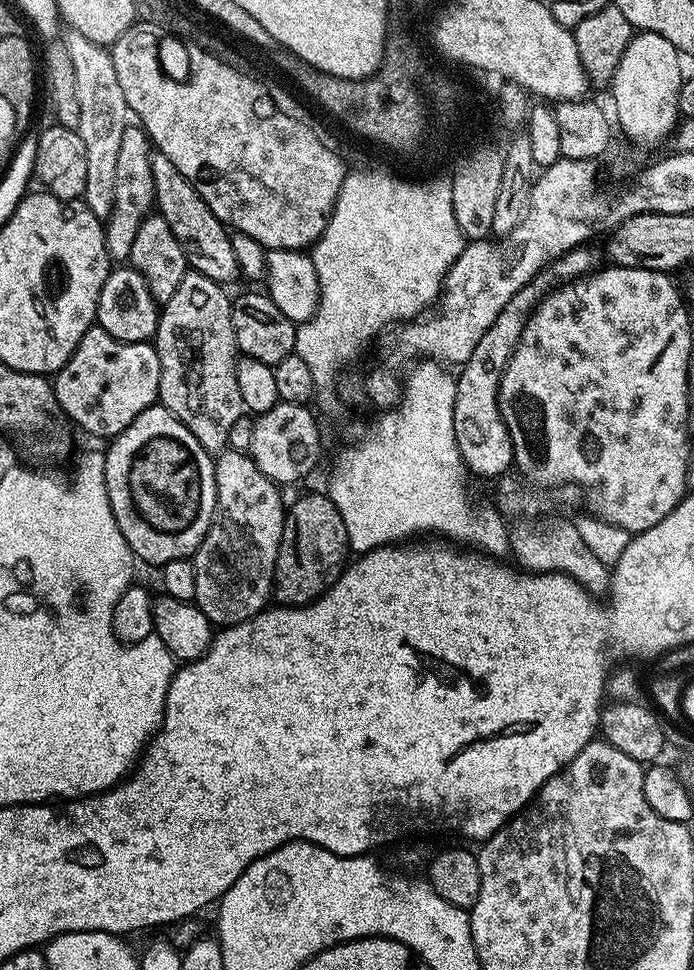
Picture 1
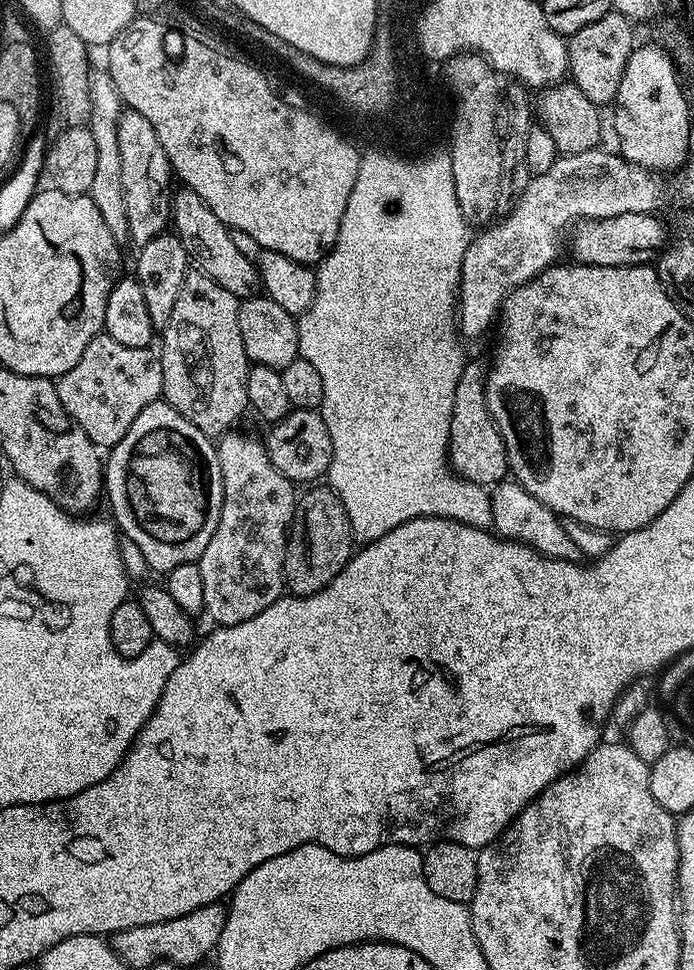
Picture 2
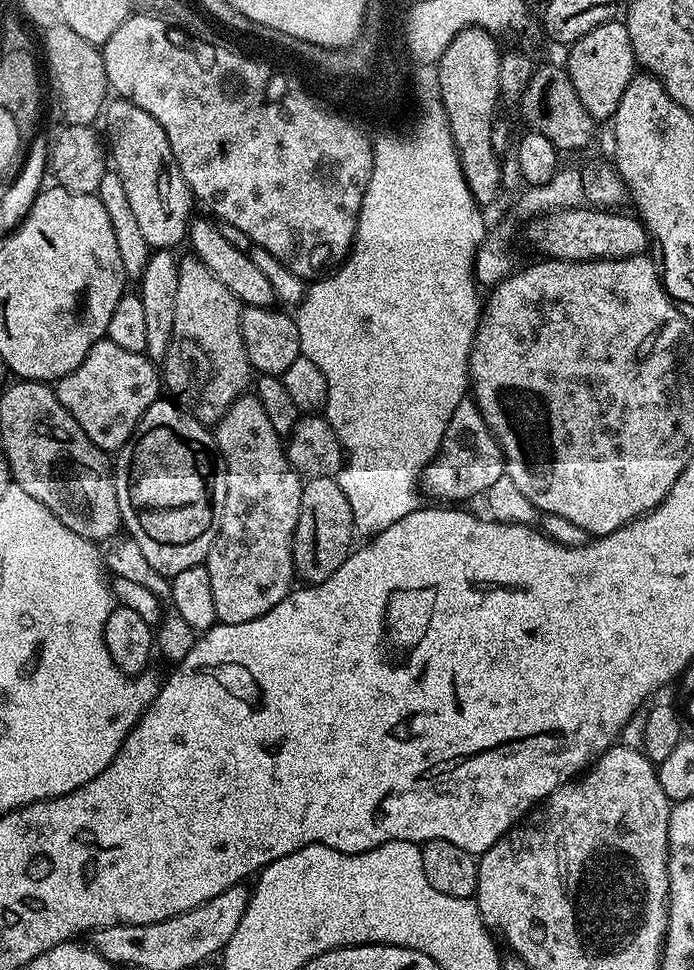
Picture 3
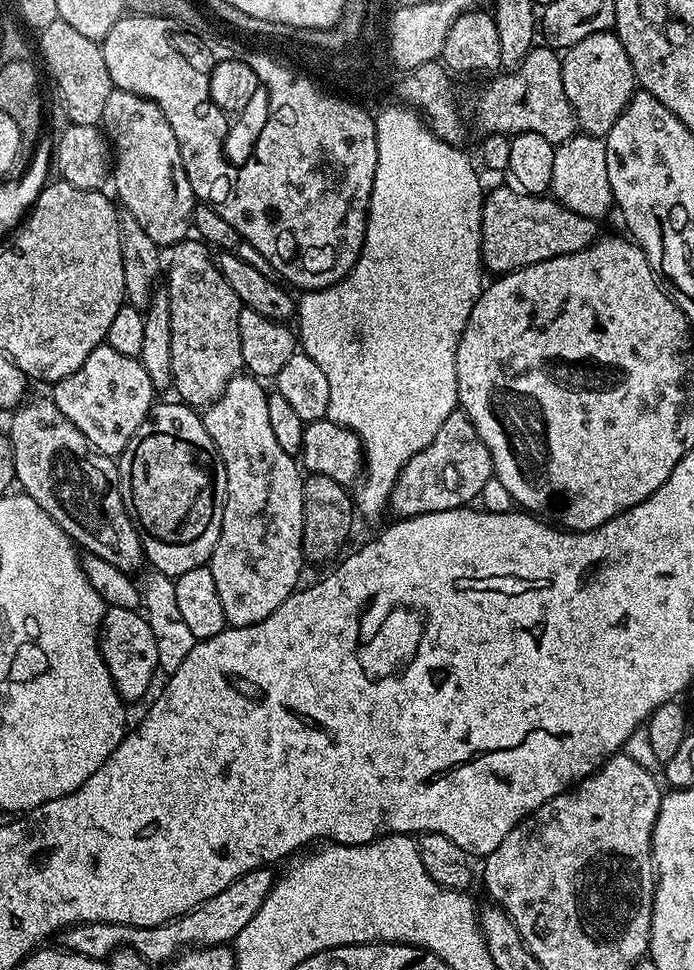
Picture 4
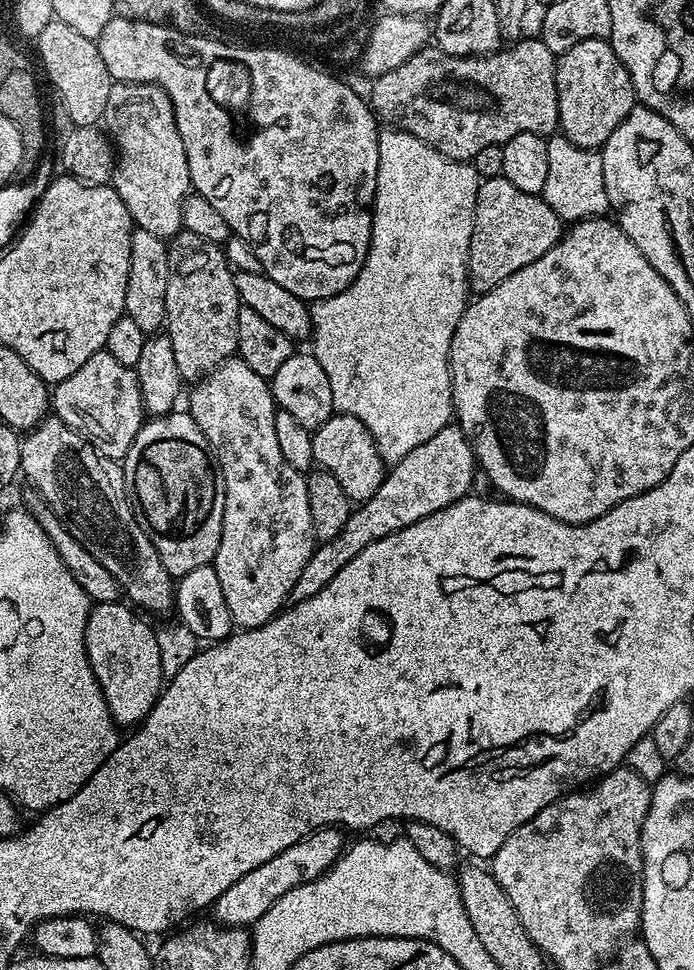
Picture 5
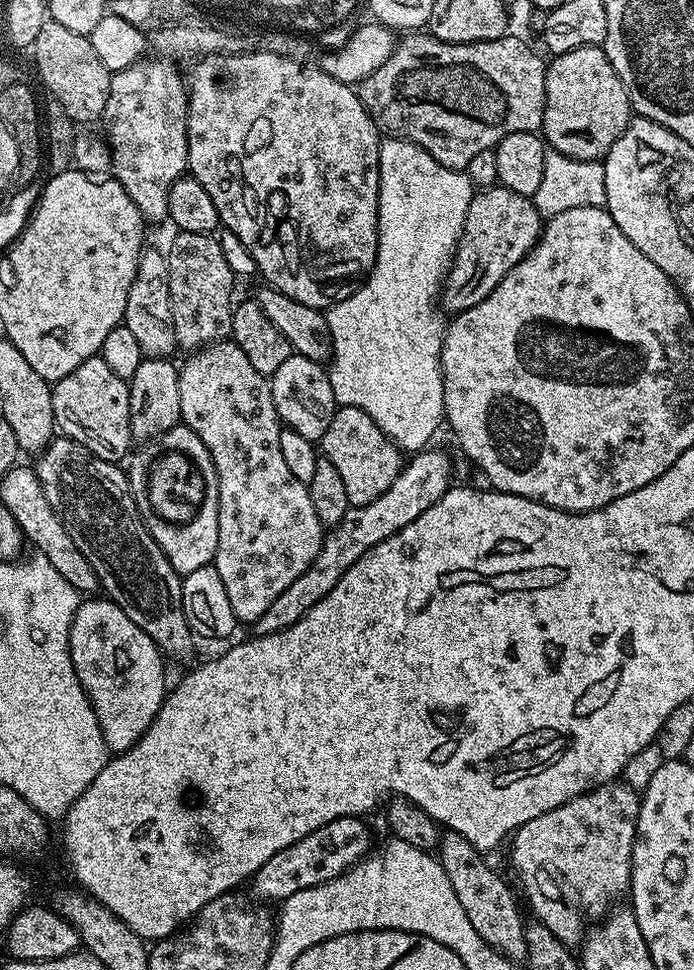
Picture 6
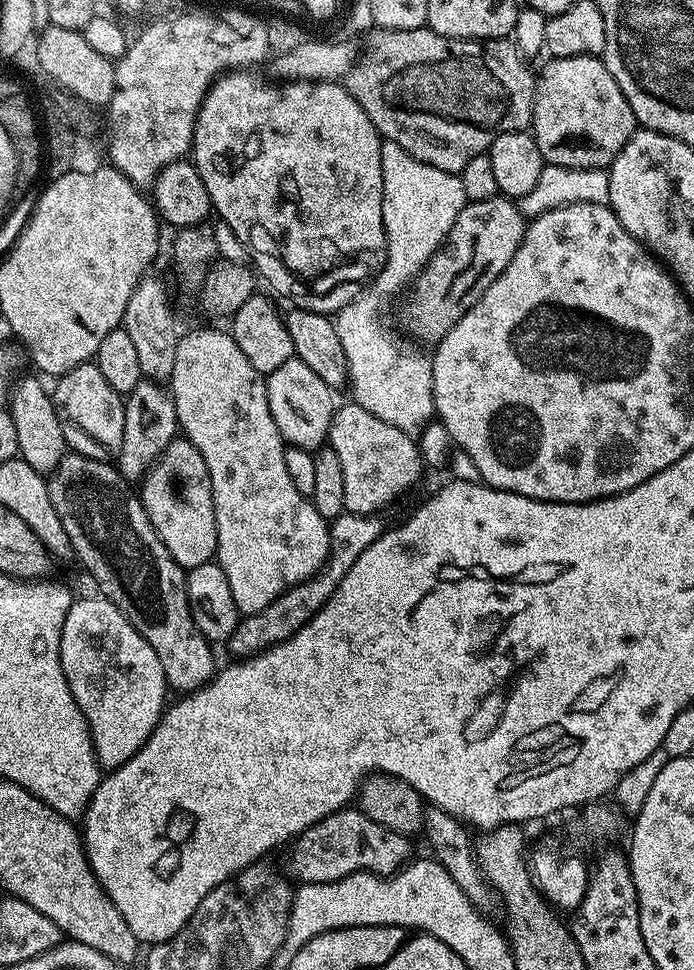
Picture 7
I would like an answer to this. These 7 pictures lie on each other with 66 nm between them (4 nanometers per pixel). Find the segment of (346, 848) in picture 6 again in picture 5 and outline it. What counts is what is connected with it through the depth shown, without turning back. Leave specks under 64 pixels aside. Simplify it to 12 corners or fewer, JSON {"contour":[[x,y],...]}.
{"contour":[[339,827],[303,836],[212,903],[243,928],[346,851]]}

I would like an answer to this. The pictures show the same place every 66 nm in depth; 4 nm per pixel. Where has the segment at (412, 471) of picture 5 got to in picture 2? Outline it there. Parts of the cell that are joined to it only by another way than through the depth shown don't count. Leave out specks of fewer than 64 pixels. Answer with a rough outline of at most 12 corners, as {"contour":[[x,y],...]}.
{"contour":[[485,365],[454,394],[450,467],[495,486],[510,469],[486,402]]}

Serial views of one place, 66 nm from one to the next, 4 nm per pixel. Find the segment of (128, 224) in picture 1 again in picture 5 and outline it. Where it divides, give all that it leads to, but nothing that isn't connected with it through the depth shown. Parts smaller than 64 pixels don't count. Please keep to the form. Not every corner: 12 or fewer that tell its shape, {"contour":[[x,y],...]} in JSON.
{"contour":[[113,83],[110,184],[133,225],[175,236],[192,179],[172,100]]}

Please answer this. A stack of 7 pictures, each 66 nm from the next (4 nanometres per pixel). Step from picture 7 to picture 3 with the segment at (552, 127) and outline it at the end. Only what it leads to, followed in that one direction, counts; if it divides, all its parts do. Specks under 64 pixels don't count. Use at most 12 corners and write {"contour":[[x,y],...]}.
{"contour":[[627,23],[575,40],[566,71],[593,121],[611,121],[638,72]]}

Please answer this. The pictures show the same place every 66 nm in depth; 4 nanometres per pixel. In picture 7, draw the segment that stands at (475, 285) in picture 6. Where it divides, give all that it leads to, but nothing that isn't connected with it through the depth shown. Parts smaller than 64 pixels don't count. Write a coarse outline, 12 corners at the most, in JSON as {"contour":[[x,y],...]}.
{"contour":[[469,200],[412,281],[404,324],[435,346],[510,266],[526,217]]}

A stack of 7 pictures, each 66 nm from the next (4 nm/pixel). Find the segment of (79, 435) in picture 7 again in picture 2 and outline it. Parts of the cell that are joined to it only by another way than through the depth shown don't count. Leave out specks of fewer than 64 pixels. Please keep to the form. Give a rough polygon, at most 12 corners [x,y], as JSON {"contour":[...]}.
{"contour":[[94,337],[55,386],[114,447],[161,399],[159,355]]}

